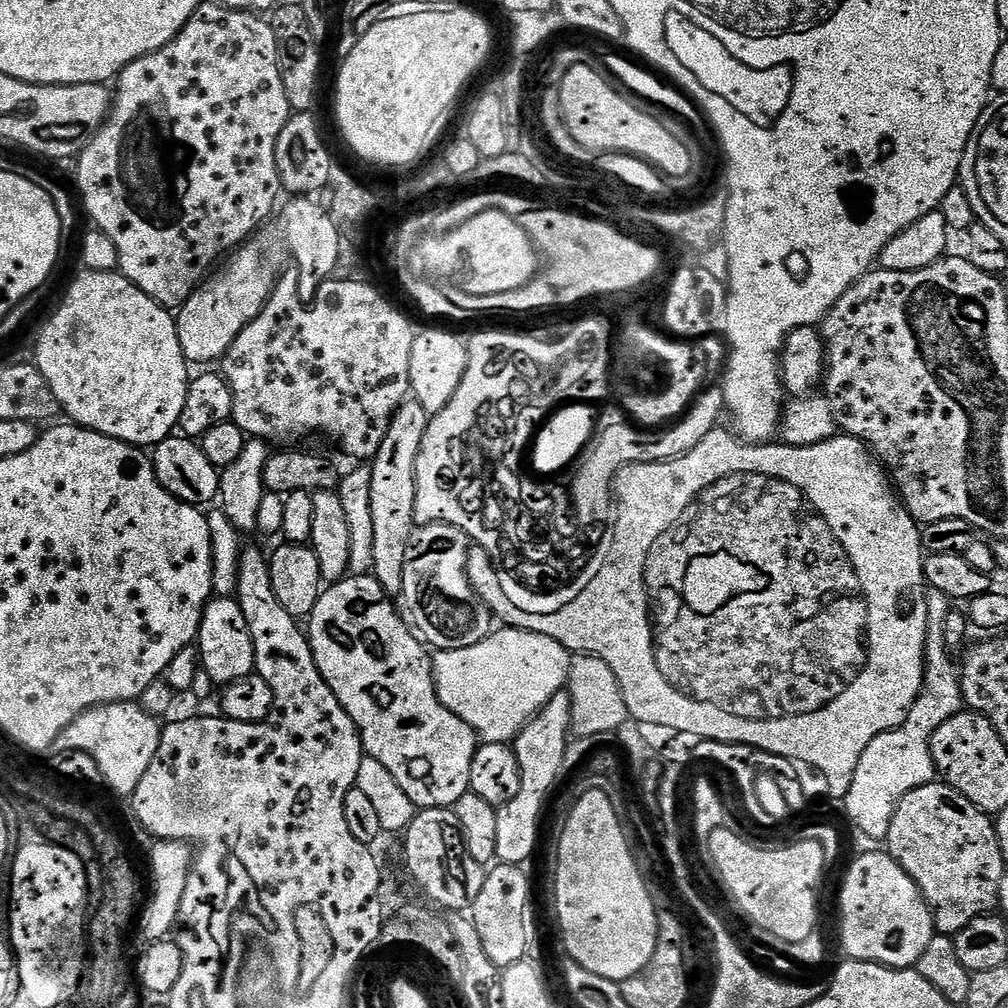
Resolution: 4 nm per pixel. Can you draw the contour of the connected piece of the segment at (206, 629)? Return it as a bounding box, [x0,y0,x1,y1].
[198,596,256,685]

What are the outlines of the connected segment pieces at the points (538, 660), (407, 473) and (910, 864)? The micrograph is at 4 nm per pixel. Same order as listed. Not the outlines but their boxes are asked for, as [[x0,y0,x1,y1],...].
[[432,627,572,744],[370,398,430,597],[886,782,1006,937]]

